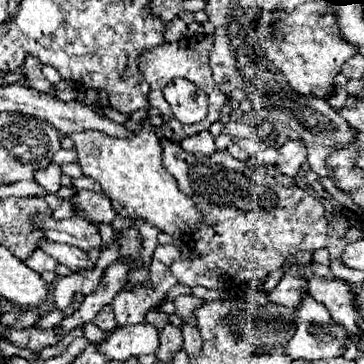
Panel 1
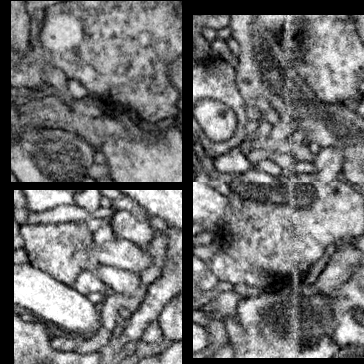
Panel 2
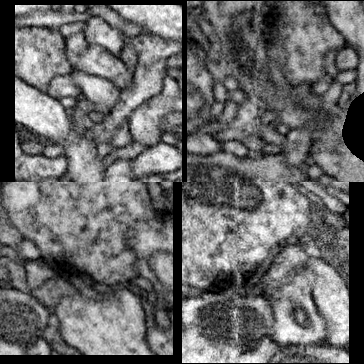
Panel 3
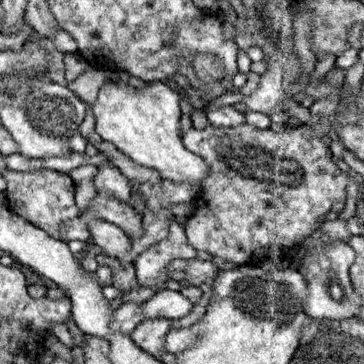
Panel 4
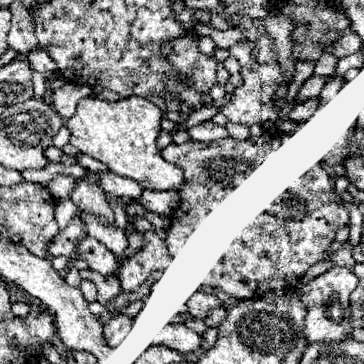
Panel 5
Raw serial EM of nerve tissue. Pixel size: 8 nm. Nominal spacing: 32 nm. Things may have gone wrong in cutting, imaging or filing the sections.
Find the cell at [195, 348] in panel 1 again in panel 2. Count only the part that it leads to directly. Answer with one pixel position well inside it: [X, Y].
[235, 332]

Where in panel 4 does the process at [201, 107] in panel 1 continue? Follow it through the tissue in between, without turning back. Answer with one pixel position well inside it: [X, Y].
[207, 67]

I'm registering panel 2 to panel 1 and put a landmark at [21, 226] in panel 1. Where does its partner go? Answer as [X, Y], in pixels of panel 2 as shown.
[62, 250]

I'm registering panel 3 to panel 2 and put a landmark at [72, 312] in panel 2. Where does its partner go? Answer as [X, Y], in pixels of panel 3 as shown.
[42, 116]

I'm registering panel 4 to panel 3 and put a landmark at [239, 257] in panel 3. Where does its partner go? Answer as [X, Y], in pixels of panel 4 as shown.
[277, 231]

